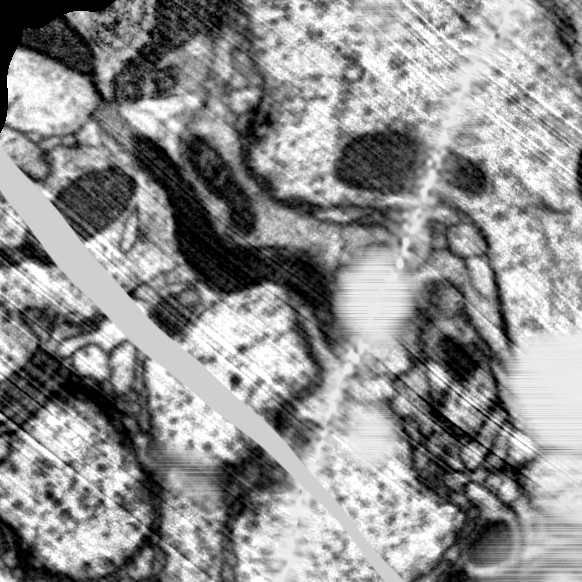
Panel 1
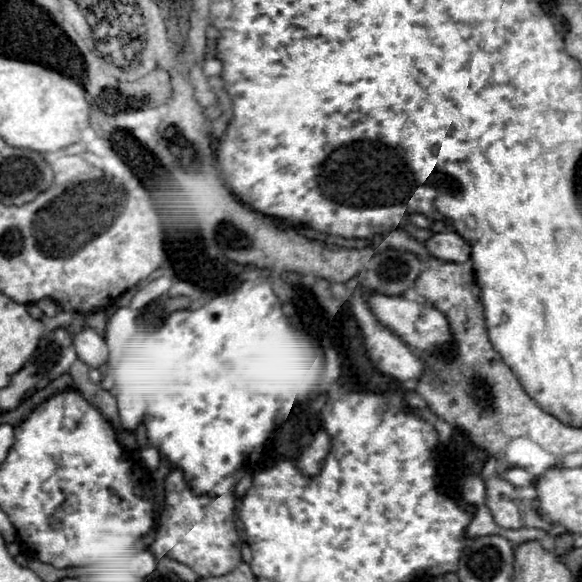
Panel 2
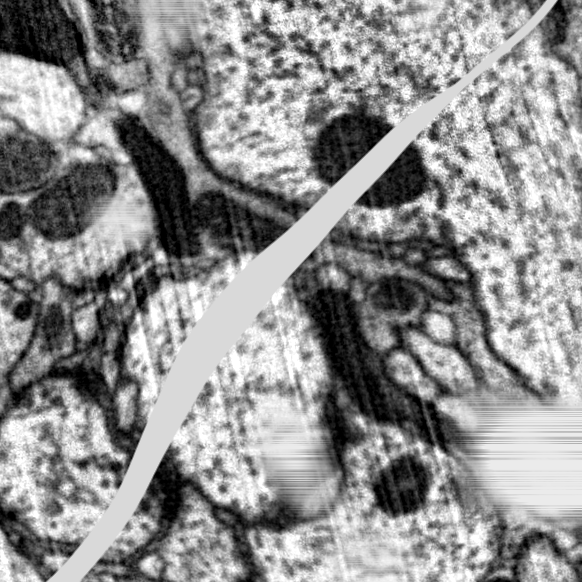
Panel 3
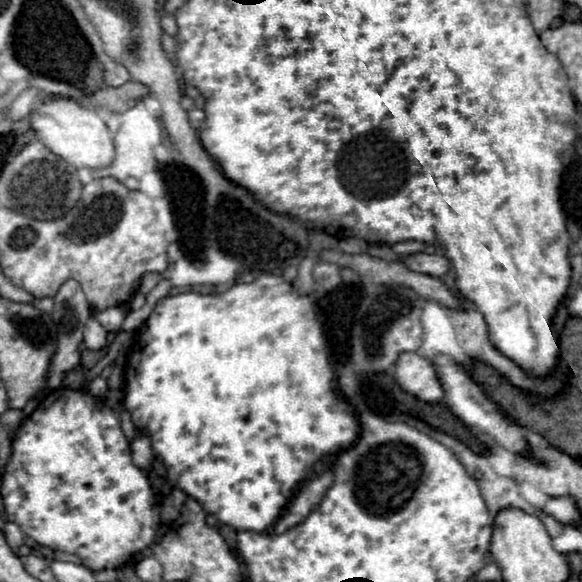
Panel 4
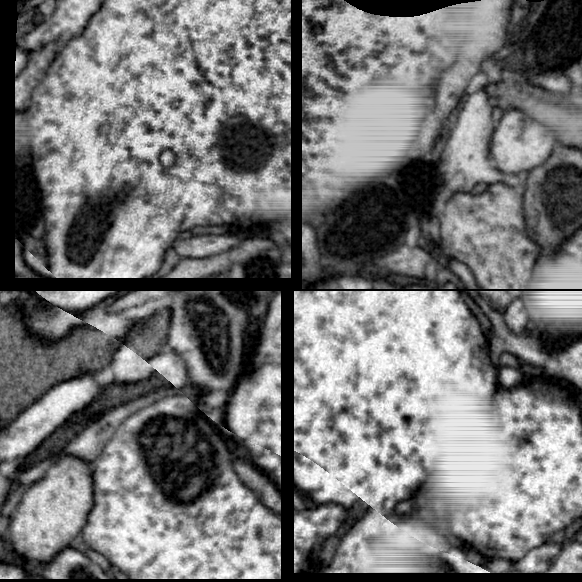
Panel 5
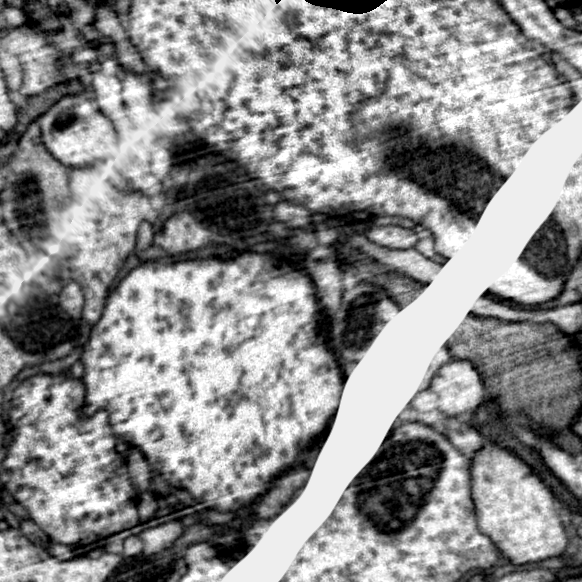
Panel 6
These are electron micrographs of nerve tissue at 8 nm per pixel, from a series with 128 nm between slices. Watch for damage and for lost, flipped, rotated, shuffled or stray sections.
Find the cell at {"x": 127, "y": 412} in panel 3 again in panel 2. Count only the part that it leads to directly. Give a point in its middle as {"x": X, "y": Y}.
{"x": 132, "y": 405}

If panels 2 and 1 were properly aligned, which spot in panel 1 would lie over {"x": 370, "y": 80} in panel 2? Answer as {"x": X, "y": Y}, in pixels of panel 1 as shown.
{"x": 388, "y": 65}

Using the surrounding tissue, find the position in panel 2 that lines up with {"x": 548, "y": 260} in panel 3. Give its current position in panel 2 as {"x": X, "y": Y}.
{"x": 533, "y": 232}

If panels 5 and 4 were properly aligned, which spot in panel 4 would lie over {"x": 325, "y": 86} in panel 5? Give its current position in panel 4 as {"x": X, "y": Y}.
{"x": 287, "y": 90}

